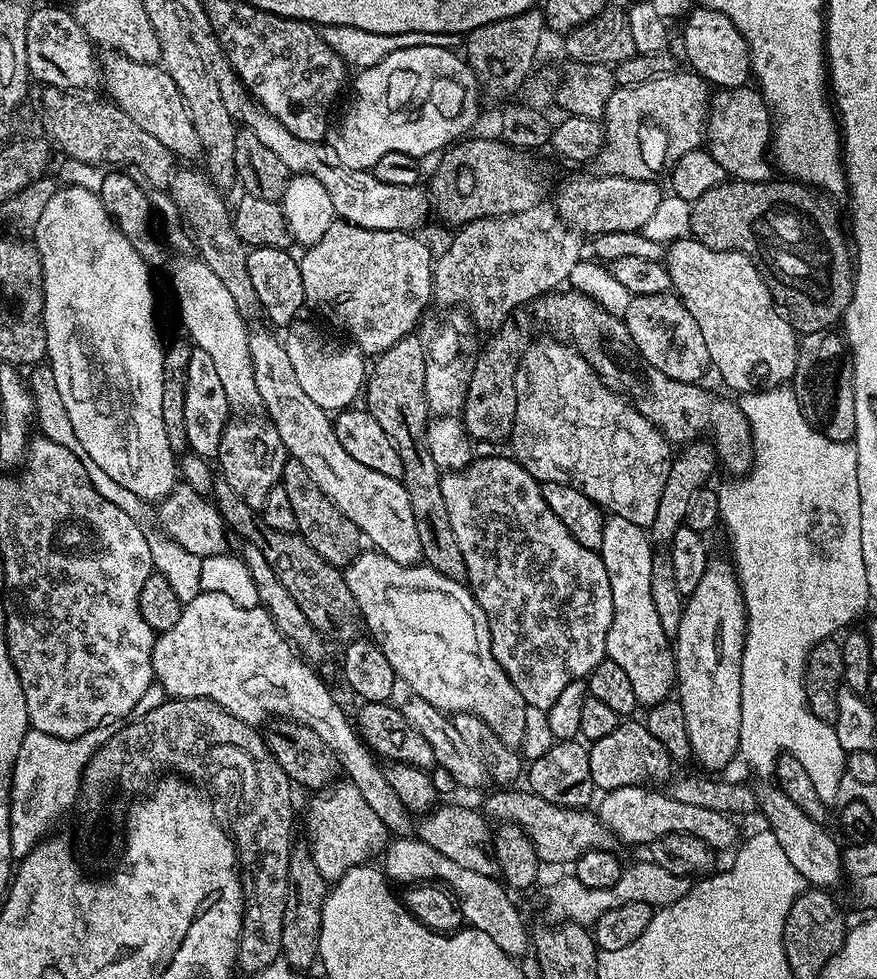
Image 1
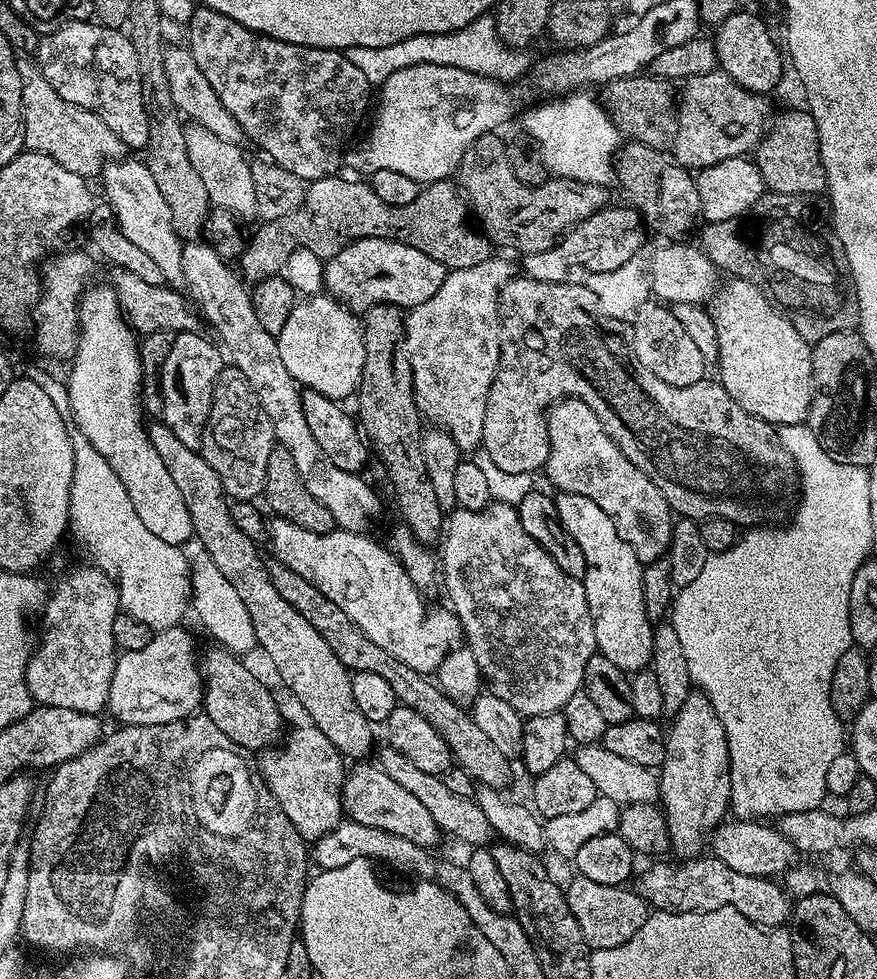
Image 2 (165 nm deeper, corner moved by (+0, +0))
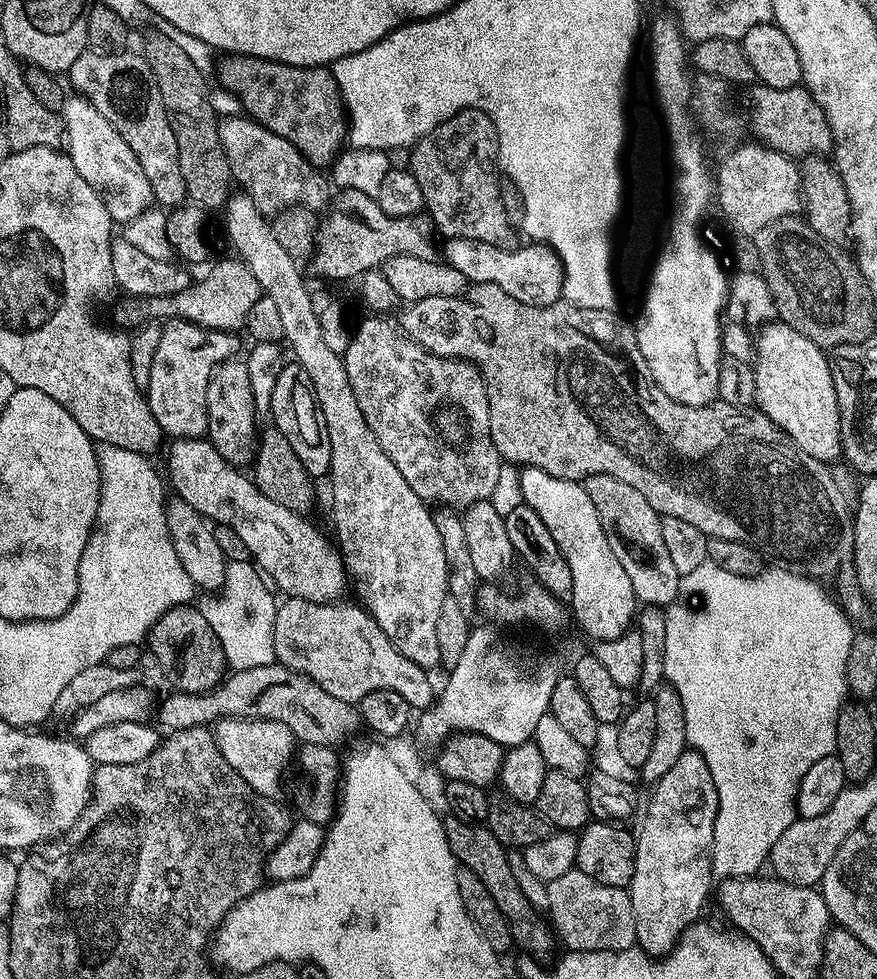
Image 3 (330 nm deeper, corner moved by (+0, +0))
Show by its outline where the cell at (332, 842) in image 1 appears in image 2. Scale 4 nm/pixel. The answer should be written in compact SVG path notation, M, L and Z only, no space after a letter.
M304 722L301 728L286 736L281 748L272 746L259 753L259 775L262 780L264 775L263 783L275 807L290 818L305 841L315 842L342 823L344 802L340 799L340 790L344 787L346 764L330 738L326 738L326 734L311 722Z

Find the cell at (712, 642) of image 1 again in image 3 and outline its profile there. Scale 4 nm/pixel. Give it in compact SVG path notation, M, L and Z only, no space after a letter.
M685 750L682 758L678 758L678 762L674 762L674 766L670 766L670 770L666 770L666 774L662 774L660 780L655 781L652 797L648 800L648 809L644 812L644 821L640 824L640 832L635 833L636 838L636 857L634 858L634 878L628 885L628 897L632 903L634 910L634 926L636 927L636 944L641 952L648 953L653 958L663 958L676 947L680 941L680 936L693 924L701 919L700 911L704 908L704 903L708 900L708 891L713 891L714 877L712 874L712 838L714 832L714 818L718 810L718 794L714 790L714 778L710 778L710 770L706 766L706 762L700 755L691 750Z

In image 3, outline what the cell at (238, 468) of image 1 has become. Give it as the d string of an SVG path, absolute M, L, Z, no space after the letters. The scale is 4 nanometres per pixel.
M229 357L211 371L206 390L207 439L222 454L224 460L238 466L253 457L258 436L255 414L258 410L250 389L250 374L247 363L237 357Z

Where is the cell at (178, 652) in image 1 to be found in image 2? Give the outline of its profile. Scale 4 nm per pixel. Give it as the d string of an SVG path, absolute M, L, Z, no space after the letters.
M184 626L153 635L142 650L121 651L110 682L107 711L121 725L165 724L193 715L204 699L204 680L198 667L198 648Z

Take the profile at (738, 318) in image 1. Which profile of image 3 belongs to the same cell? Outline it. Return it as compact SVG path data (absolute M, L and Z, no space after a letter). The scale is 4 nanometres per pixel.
M783 322L765 323L754 336L755 407L815 460L840 460L840 419L825 349Z

